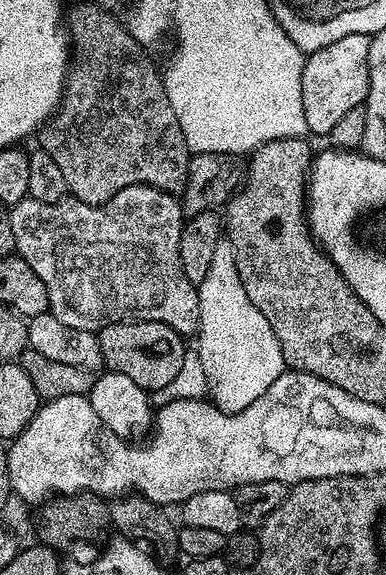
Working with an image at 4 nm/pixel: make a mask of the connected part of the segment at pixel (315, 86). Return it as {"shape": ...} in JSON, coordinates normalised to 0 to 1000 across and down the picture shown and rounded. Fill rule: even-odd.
{"shape":[[[912,57],[915,61],[883,61],[865,75],[852,75],[845,82],[832,82],[808,97],[806,94],[790,104],[790,118],[785,120],[785,141],[780,153],[785,155],[785,203],[795,203],[795,217],[808,233],[850,237],[858,224],[868,224],[868,217],[899,197],[909,197],[909,190],[935,186],[946,170],[956,167],[956,71],[959,63],[933,57]]]}

